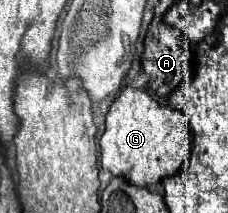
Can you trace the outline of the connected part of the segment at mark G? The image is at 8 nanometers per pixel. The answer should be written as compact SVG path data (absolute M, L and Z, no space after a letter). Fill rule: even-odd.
M123 88L123 92L113 100L105 114L105 132L99 138L101 150L101 168L109 170L113 176L123 176L127 182L137 186L153 186L163 178L175 176L177 170L185 164L191 150L191 130L185 122L185 116L179 110L163 108L151 94L137 88Z

